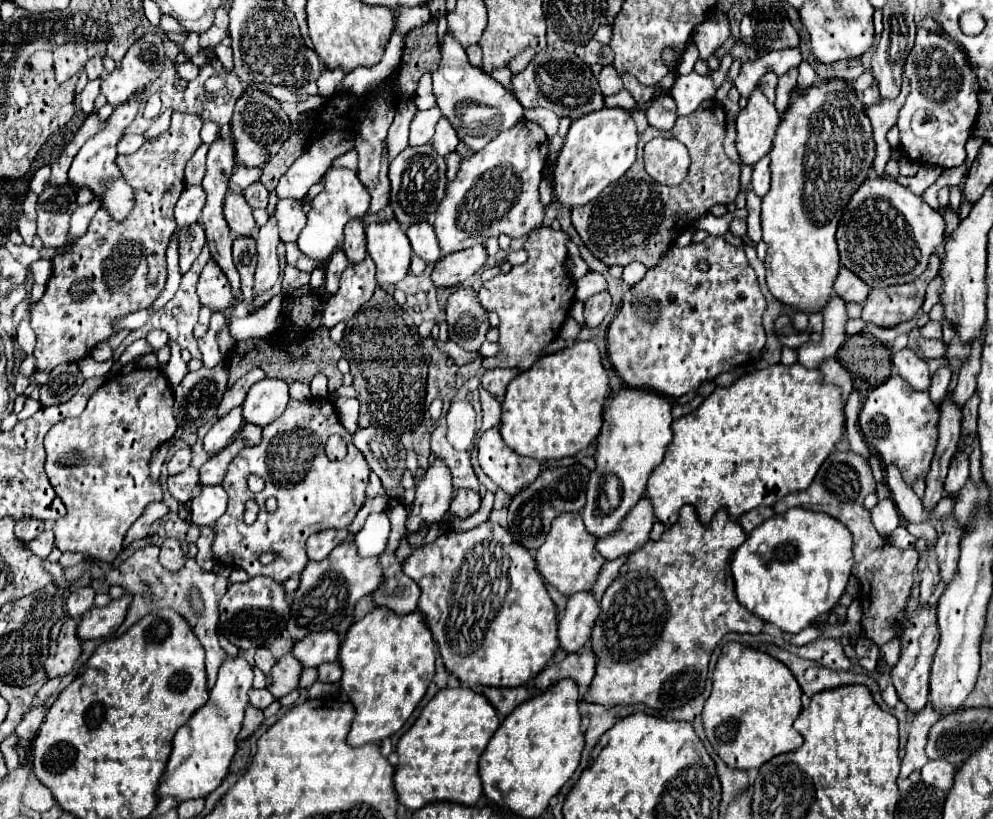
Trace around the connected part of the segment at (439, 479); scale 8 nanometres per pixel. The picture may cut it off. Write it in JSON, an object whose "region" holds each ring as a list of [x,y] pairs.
{"region":[[[435,458],[423,482],[417,488],[413,510],[411,510],[411,516],[407,518],[407,530],[417,532],[423,522],[427,524],[439,522],[443,514],[449,510],[451,498],[453,498],[451,470],[447,470],[447,466],[443,466],[443,462]]]}

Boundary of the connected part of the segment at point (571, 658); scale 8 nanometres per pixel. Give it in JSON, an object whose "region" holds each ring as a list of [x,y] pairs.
{"region":[[[587,644],[587,646],[583,646],[583,650],[579,650],[579,654],[567,654],[567,658],[563,662],[555,662],[555,664],[547,666],[535,678],[535,684],[539,690],[547,690],[555,682],[559,682],[563,678],[571,678],[579,686],[589,686],[595,676],[595,666],[597,666],[595,652]]]}

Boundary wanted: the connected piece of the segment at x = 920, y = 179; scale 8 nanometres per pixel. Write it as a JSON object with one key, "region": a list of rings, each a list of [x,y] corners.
{"region":[[[921,166],[919,172],[913,178],[897,176],[897,182],[903,184],[903,186],[907,186],[911,192],[915,192],[915,194],[921,196],[923,190],[929,188],[941,176],[941,172],[943,172],[943,168],[939,168],[939,166]]]}

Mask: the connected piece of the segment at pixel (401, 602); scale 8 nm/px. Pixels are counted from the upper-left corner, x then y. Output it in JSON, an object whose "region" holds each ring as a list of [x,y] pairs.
{"region":[[[381,554],[379,566],[383,570],[385,584],[373,592],[377,606],[391,608],[397,614],[415,612],[421,590],[409,576],[401,572],[401,562],[397,562],[393,554]]]}

